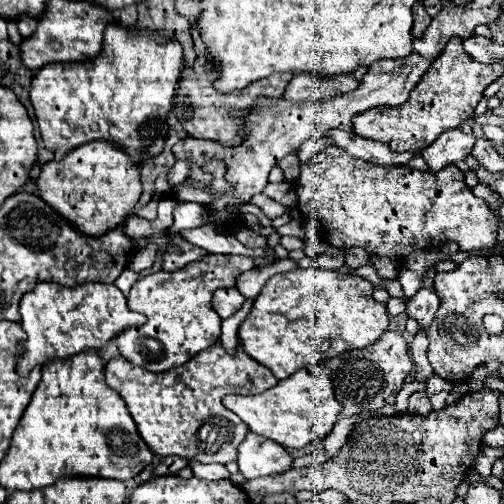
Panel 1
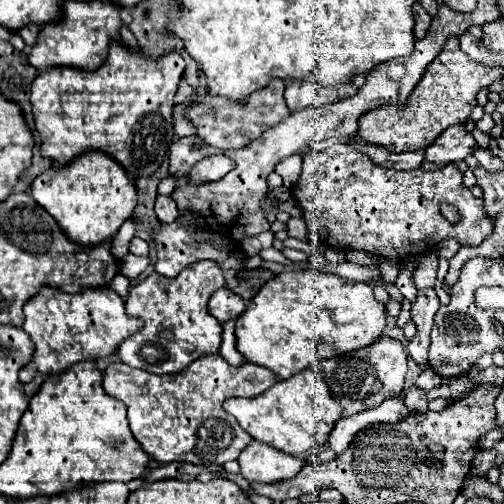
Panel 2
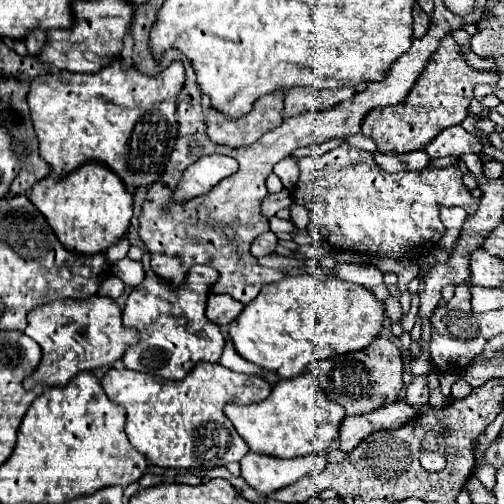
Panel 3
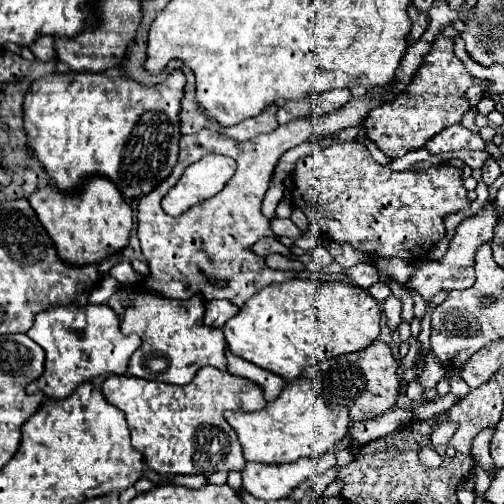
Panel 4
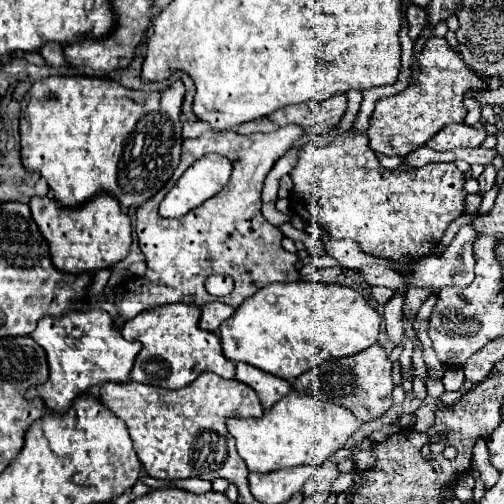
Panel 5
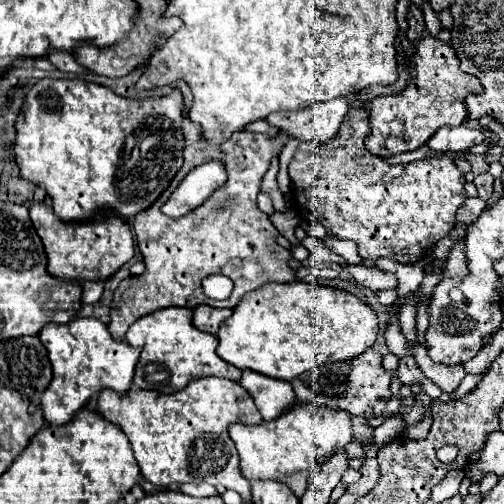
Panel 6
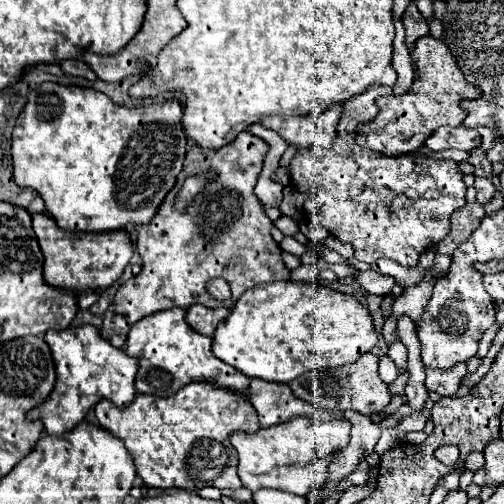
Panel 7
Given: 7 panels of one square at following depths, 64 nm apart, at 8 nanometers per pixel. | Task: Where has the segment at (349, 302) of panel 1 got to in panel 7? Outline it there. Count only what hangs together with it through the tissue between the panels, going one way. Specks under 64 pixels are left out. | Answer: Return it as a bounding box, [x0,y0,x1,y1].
[214,282,378,382]

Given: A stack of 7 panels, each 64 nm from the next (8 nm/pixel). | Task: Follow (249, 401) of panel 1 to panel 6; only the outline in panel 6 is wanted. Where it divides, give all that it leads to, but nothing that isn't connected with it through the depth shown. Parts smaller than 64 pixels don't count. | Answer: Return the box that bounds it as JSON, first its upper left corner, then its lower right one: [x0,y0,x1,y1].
[228,402,352,498]

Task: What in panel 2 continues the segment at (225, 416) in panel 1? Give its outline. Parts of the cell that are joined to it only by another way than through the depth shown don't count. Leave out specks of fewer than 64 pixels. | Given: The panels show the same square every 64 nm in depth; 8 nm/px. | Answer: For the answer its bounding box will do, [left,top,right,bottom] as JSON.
[104,352,276,466]

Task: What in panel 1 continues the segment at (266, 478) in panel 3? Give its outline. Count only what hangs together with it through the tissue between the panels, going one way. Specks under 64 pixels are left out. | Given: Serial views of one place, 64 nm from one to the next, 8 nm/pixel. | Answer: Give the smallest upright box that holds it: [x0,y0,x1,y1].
[238,432,292,480]

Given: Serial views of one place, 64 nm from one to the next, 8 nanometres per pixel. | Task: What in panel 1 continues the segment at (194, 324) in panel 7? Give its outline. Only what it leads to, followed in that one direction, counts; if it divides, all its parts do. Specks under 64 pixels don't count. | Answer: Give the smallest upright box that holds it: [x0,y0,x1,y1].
[212,288,244,318]

